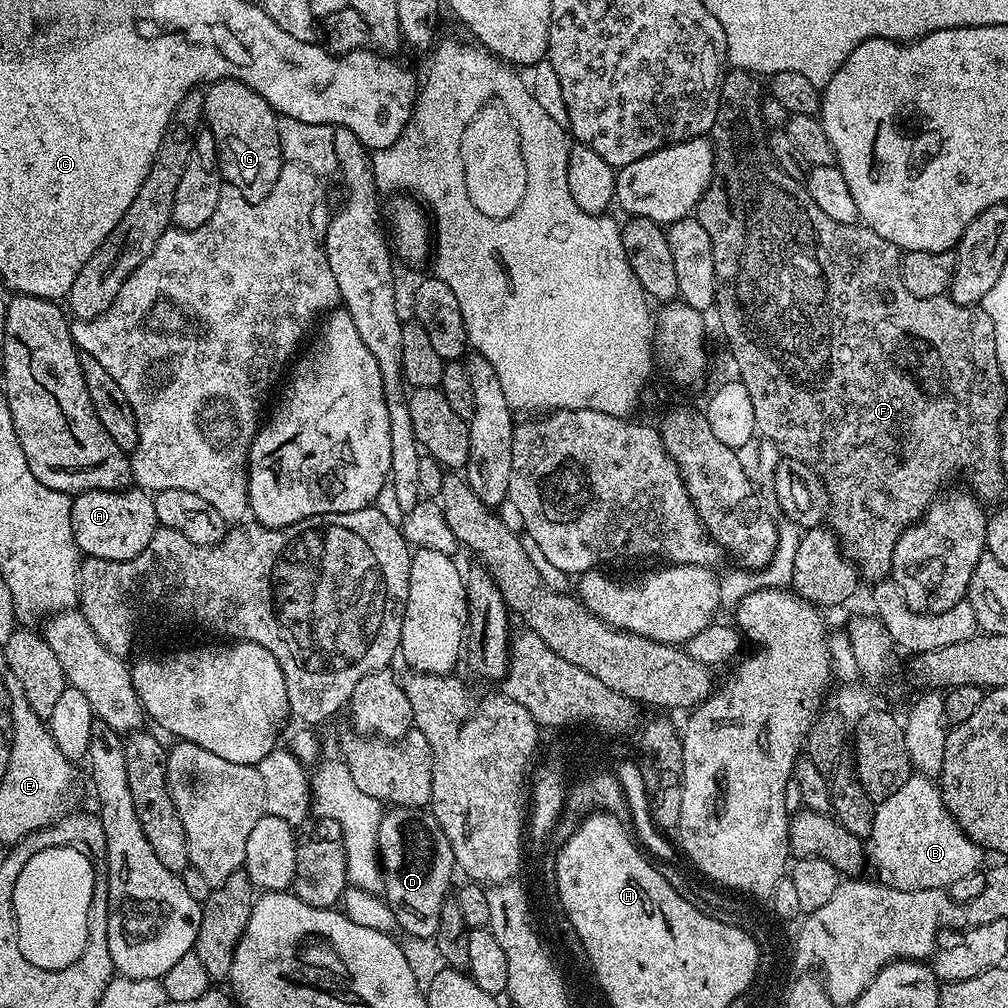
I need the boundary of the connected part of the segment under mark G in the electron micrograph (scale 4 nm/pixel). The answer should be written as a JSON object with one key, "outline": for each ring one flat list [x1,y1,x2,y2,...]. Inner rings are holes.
{"outline":[[217,80,215,84,207,85,204,92,203,123,214,134,216,160,220,164,223,183,233,184,247,200,265,200,270,190,274,190,274,182,278,182,278,174,286,163,282,146,279,144,278,113,268,105,266,98,262,98,262,94,237,80]]}

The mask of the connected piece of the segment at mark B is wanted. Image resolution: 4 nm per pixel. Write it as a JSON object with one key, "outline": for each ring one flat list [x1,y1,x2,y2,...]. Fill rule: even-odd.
{"outline":[[913,774,890,797,876,804,874,823,866,837,866,850,869,859,876,864,879,879,898,889,932,889,950,886,954,881,979,871,984,850,970,839,954,822,945,808,939,785,931,778]]}

